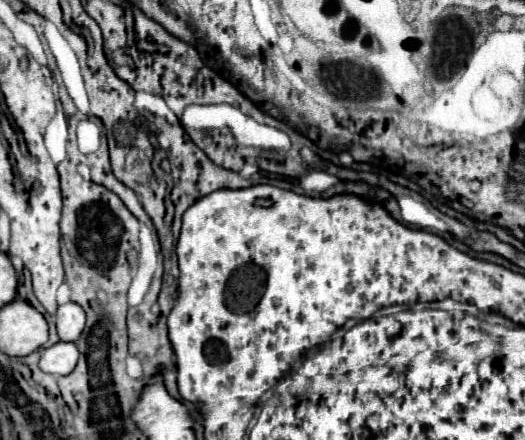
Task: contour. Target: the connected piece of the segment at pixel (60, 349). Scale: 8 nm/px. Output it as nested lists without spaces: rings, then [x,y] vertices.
[[[56,342],[50,348],[42,350],[40,368],[54,376],[70,374],[78,360],[78,348],[74,342]]]

